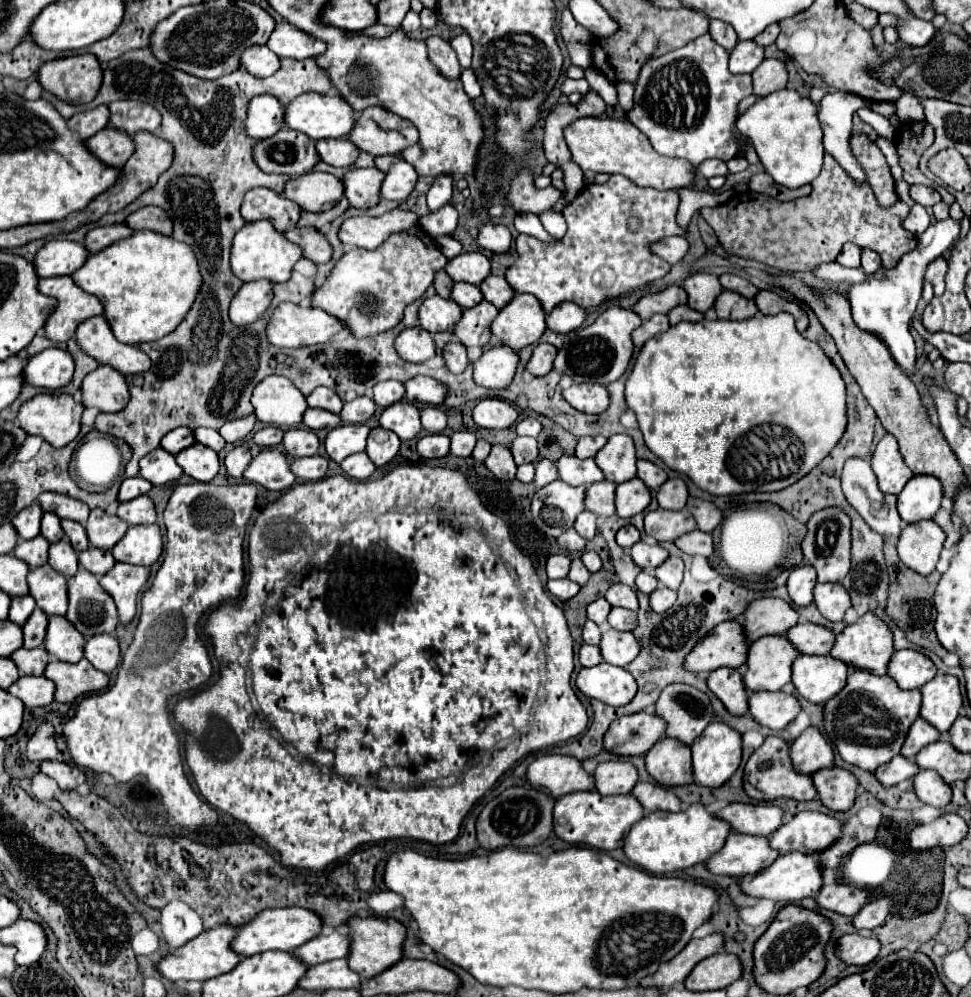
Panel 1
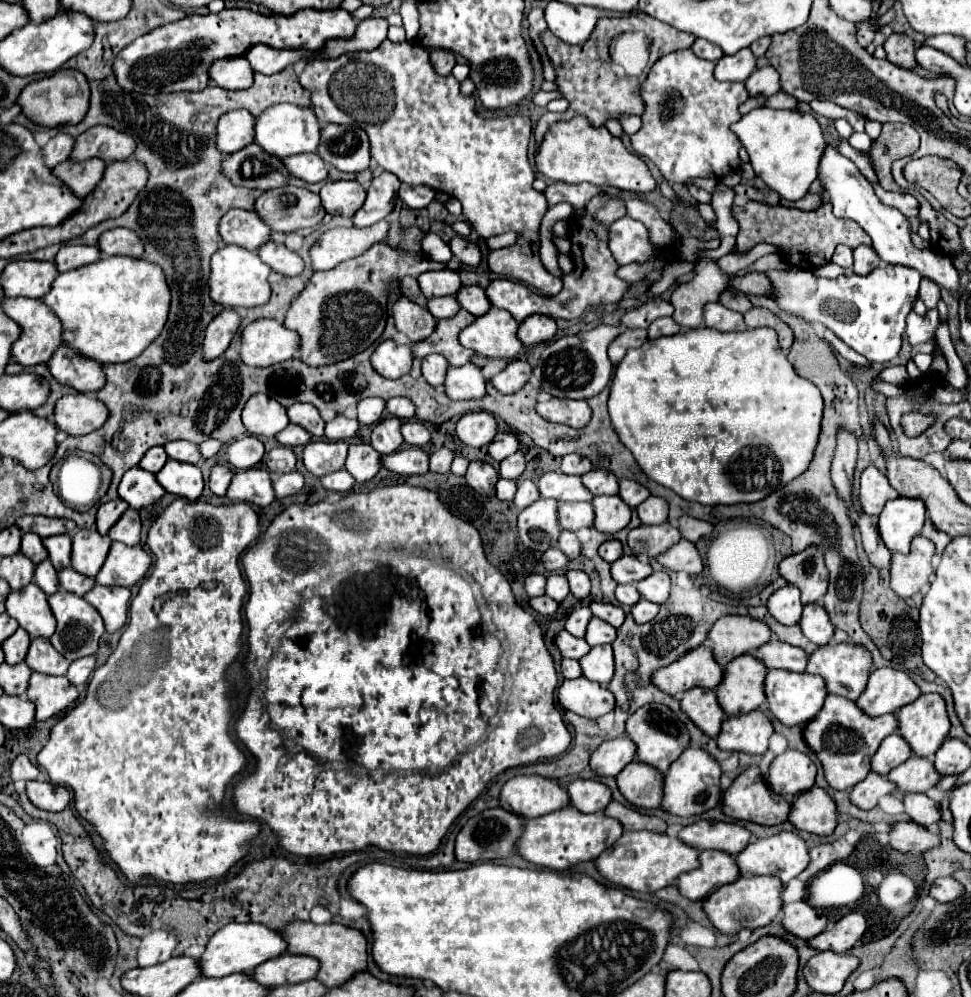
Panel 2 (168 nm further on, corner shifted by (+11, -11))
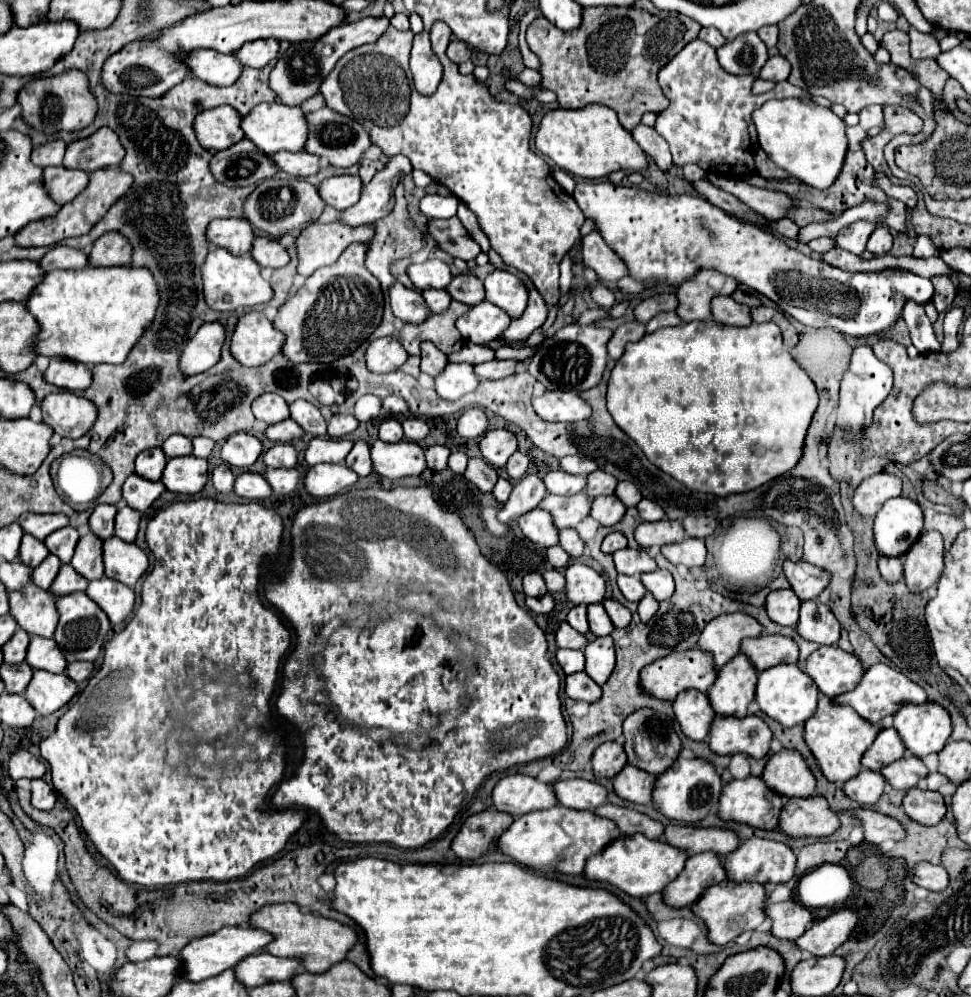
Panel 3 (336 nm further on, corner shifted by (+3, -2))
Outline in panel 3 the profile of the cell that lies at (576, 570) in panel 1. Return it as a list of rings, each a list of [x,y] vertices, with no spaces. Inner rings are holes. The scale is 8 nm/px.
[[[557,569],[545,571],[545,573],[543,573],[543,579],[545,579],[545,585],[547,585],[549,593],[563,591],[563,587],[565,587],[565,577],[563,577],[563,573],[557,571]]]

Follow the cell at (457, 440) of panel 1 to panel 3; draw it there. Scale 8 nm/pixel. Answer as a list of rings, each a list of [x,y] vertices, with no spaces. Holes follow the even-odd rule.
[[[435,445],[435,447],[427,447],[425,449],[425,461],[427,467],[431,471],[443,471],[447,467],[447,457],[449,457],[449,449],[443,445]]]

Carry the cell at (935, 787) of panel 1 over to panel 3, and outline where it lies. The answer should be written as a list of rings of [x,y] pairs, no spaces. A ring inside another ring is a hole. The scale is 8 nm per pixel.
[[[909,789],[901,807],[913,821],[921,825],[937,825],[945,817],[945,803],[937,791]]]

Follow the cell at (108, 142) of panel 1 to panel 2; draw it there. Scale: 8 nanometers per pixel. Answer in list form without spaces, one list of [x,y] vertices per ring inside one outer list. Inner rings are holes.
[[[65,160],[63,164],[53,168],[55,176],[63,180],[77,196],[85,198],[97,182],[101,182],[101,176],[105,172],[105,160],[85,160],[85,164],[77,164],[75,160]]]

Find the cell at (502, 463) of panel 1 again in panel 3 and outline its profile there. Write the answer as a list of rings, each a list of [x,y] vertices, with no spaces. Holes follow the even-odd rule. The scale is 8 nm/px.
[[[479,457],[479,459],[469,459],[469,465],[467,465],[463,477],[465,477],[469,483],[473,483],[481,493],[493,491],[495,483],[497,483],[497,479],[499,479],[497,471],[495,471],[489,463],[485,463],[481,457]]]

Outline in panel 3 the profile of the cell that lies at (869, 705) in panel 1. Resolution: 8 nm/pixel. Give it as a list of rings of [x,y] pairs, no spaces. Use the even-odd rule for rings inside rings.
[[[825,695],[819,697],[817,711],[811,715],[809,721],[805,721],[805,745],[813,753],[825,779],[831,783],[845,783],[847,779],[853,779],[859,773],[861,757],[867,751],[867,747],[873,743],[877,733],[879,725],[867,723],[851,707],[835,705]]]

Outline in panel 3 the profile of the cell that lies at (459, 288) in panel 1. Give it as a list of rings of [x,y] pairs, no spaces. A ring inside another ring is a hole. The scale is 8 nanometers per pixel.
[[[429,289],[429,291],[423,291],[421,295],[423,295],[431,313],[445,313],[449,303],[451,303],[447,291],[443,291],[443,289],[441,291],[439,289]]]

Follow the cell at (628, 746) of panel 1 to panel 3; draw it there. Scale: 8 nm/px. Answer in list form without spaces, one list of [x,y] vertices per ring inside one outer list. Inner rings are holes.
[[[609,741],[609,743],[603,743],[601,747],[597,747],[591,763],[593,763],[593,773],[595,775],[613,779],[625,767],[627,755],[623,751],[623,745]]]

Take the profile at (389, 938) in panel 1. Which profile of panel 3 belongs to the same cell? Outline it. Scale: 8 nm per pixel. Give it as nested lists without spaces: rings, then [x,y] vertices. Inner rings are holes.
[[[295,903],[261,907],[261,911],[255,911],[249,917],[249,925],[253,929],[263,929],[273,935],[273,943],[263,947],[265,953],[271,953],[275,957],[295,957],[309,973],[325,973],[331,965],[343,961],[347,951],[357,941],[357,935],[351,927],[345,927],[339,921],[325,919],[315,913],[301,913]]]

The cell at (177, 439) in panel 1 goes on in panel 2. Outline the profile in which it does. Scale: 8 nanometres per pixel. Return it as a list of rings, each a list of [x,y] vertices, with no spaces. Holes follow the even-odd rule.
[[[153,446],[151,450],[147,450],[147,454],[141,458],[141,462],[139,462],[139,466],[143,468],[143,470],[149,470],[149,472],[159,472],[163,466],[165,466],[165,462],[167,462],[167,452],[165,452],[165,448],[163,446]]]

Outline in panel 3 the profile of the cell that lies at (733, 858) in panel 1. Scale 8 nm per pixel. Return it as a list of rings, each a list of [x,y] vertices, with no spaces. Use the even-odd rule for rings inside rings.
[[[713,853],[693,855],[685,861],[685,867],[669,887],[661,891],[663,903],[675,909],[689,907],[697,901],[703,889],[711,887],[713,883],[721,883],[725,879],[725,869],[721,865],[721,857]]]

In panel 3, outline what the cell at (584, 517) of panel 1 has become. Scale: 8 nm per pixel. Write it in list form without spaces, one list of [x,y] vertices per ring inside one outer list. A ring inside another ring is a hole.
[[[561,529],[559,531],[559,545],[567,551],[569,557],[581,557],[583,547],[585,547],[575,529]]]

